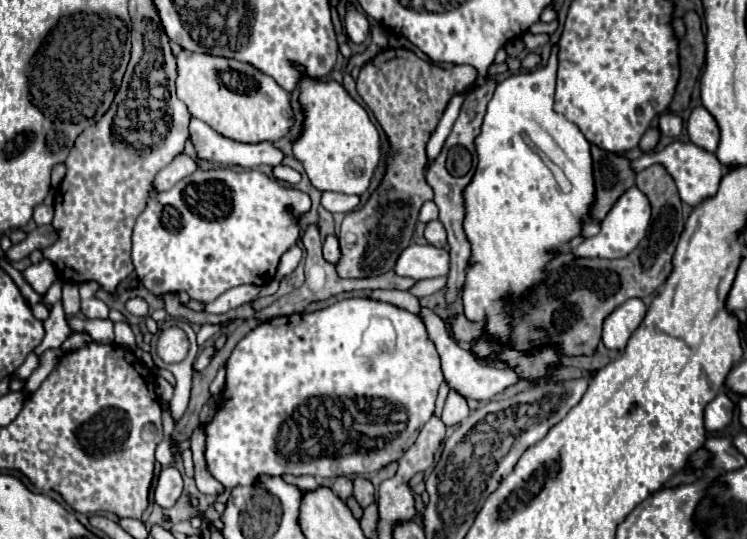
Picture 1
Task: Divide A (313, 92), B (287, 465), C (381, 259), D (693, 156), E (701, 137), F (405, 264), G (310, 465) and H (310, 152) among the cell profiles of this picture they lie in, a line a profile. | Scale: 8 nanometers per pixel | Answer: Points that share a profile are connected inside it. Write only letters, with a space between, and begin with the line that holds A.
A H
B G
C
D
E
F

